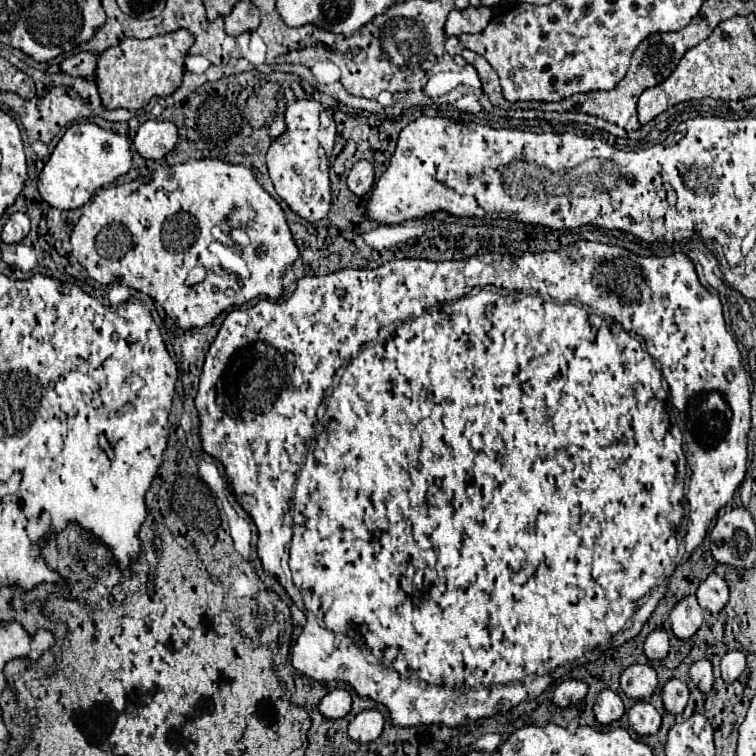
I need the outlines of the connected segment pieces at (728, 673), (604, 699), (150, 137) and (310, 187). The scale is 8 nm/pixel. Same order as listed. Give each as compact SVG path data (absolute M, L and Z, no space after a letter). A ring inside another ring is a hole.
M729 651L721 659L721 677L727 683L733 683L745 671L745 653L743 651Z
M603 689L595 699L593 711L595 711L595 717L601 725L609 725L625 713L625 707L623 707L619 693L615 693L611 689Z
M145 121L133 139L135 149L145 159L161 159L177 143L177 127L171 121Z
M315 99L293 101L285 111L287 133L271 143L267 151L267 169L277 195L291 207L293 213L307 221L327 217L329 193L329 157L335 145L335 121Z

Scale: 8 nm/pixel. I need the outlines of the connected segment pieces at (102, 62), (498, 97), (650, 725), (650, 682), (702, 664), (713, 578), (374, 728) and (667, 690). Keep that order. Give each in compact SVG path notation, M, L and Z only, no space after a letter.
M177 29L167 35L157 35L145 41L123 39L117 47L111 47L99 55L97 63L97 87L107 109L141 109L149 103L153 95L167 97L173 95L185 73L185 57L195 43L195 37L187 29Z
M463 49L463 51L461 51L461 57L477 69L479 79L481 79L481 83L483 83L483 93L489 97L489 101L491 101L493 105L497 105L497 107L505 107L505 109L507 109L507 99L503 97L503 91L501 91L499 77L497 77L495 69L493 69L481 55L477 55L477 53L469 51L469 49Z
M637 701L629 713L629 723L639 735L655 735L661 727L661 715L649 701Z
M633 663L621 673L621 689L633 699L649 699L657 687L657 673L651 665Z
M699 659L691 665L691 681L701 689L701 691L709 691L713 685L713 665L709 659Z
M711 573L705 581L701 581L695 595L703 609L709 609L711 613L719 613L729 601L729 587L723 577L719 577L717 573Z
M365 709L361 711L351 723L349 723L349 729L347 729L347 735L353 739L353 741L359 741L359 743L369 743L369 741L375 741L381 731L383 731L383 715L381 711L377 709Z
M669 679L663 685L661 697L663 697L663 705L665 705L665 709L669 713L681 715L683 709L685 709L685 705L687 705L687 699L689 699L689 687L681 679Z

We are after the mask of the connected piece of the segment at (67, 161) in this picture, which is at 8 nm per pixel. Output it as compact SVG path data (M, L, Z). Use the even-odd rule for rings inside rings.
M75 123L65 131L45 163L39 175L39 193L51 207L77 209L85 205L99 187L113 183L129 169L131 145L127 137L115 131L105 131L95 123Z

